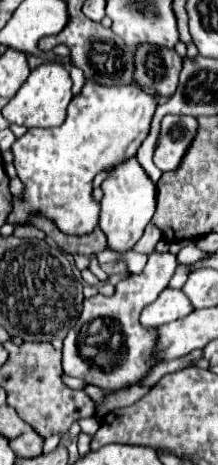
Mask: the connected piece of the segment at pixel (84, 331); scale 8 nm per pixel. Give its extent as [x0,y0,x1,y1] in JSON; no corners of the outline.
[62,253,178,389]

